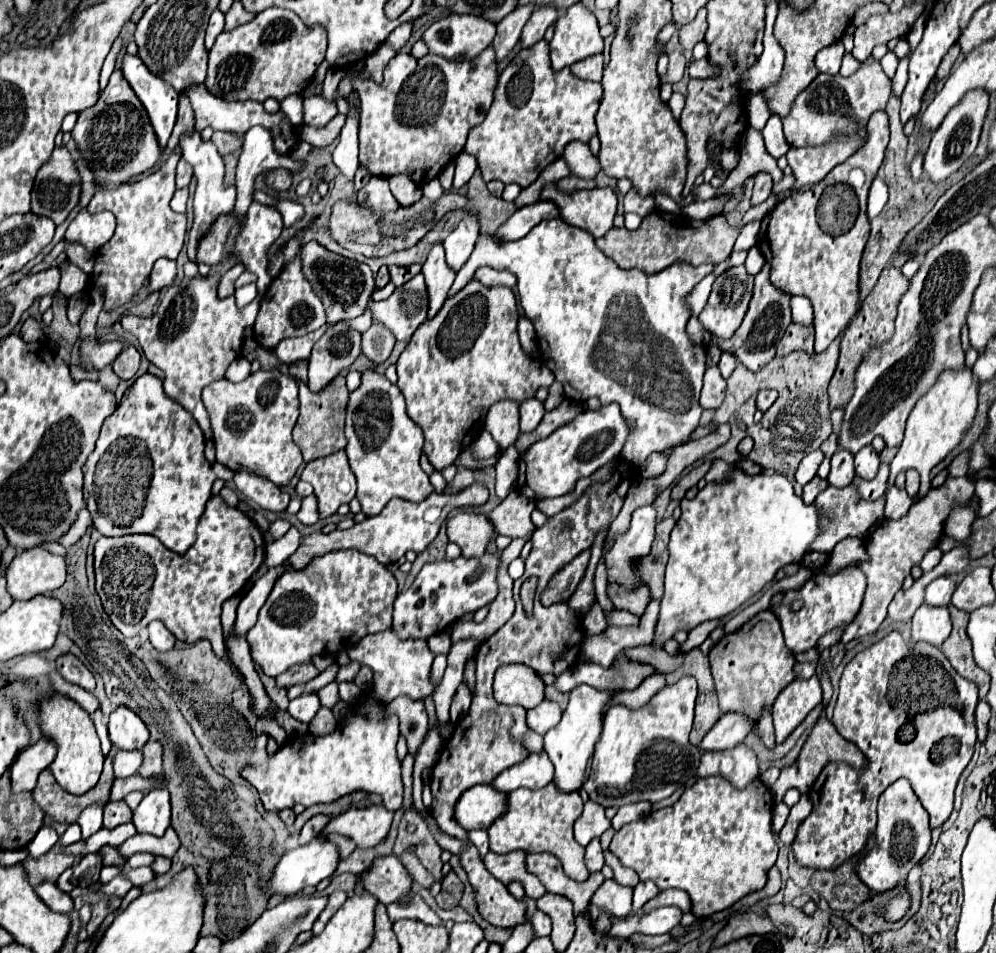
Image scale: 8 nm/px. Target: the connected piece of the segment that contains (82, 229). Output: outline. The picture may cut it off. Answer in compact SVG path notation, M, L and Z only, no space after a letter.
M83 208L75 220L69 224L65 240L69 242L79 242L85 246L91 254L109 242L116 227L115 216L109 211L103 211L97 214L89 214L86 208Z

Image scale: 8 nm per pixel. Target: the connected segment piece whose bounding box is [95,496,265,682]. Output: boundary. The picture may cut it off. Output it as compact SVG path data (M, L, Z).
M211 496L199 520L199 538L185 554L171 552L151 534L129 534L119 538L101 536L95 544L97 594L113 626L123 636L127 638L137 636L143 628L147 628L149 622L161 620L179 640L185 640L189 644L203 638L211 640L215 654L225 660L243 682L241 672L232 664L225 649L223 626L221 626L221 604L227 598L235 596L247 584L247 580L257 572L263 560L265 560L265 538L261 530L255 526L255 522L253 522L253 544L251 544L251 518L245 516L241 510L227 506L221 496Z

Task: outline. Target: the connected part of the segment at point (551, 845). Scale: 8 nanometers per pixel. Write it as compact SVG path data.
M555 782L537 790L529 790L529 788L513 790L507 794L507 810L489 828L489 840L491 840L489 846L497 854L511 850L551 852L561 860L563 870L567 872L569 878L583 882L589 876L589 870L585 868L583 862L585 848L573 836L573 824L583 812L583 802L588 800L589 796L583 788L579 792L577 790L559 792Z

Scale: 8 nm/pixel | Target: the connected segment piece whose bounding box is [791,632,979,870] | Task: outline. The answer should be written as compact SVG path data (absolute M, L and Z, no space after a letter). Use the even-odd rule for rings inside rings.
M891 632L867 650L859 652L843 670L833 724L841 736L853 740L859 750L869 756L869 766L865 770L855 770L845 762L831 762L821 770L819 778L807 792L813 802L813 810L799 826L791 844L797 862L803 868L833 870L851 860L851 856L861 854L877 828L877 798L897 778L907 778L917 786L917 798L931 816L931 828L943 826L953 812L955 786L973 756L973 746L977 742L973 716L977 700L975 684L955 672L941 648L931 644L909 644L899 632Z

